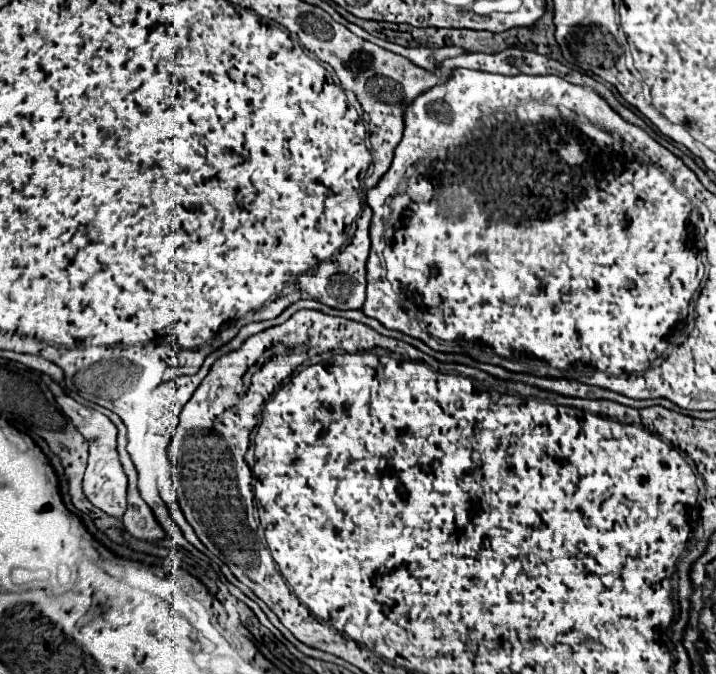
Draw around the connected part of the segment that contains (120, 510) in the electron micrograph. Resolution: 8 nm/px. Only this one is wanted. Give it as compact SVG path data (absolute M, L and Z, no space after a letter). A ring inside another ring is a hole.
M66 394L56 396L56 402L62 408L62 412L72 420L72 424L82 432L82 436L90 442L90 458L88 458L88 468L86 468L86 476L84 476L84 494L86 494L86 498L96 508L100 508L102 512L112 514L114 518L122 518L124 512L126 512L126 484L128 484L128 478L126 478L124 468L118 460L116 426L102 412L92 410L88 406L82 406Z

